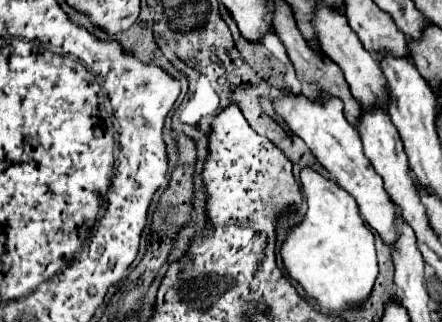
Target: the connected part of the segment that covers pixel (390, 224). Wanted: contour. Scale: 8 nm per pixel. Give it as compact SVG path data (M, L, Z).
M280 94L272 96L274 108L278 116L290 126L294 134L298 134L306 146L312 150L312 154L318 158L318 162L332 174L336 184L344 188L358 204L362 218L380 234L382 242L390 248L394 248L398 240L398 228L396 228L396 210L394 204L384 190L382 176L376 174L370 160L364 156L364 150L360 148L360 134L342 114L340 100L332 96L324 96L322 102L312 102L306 96L294 96L294 94Z

